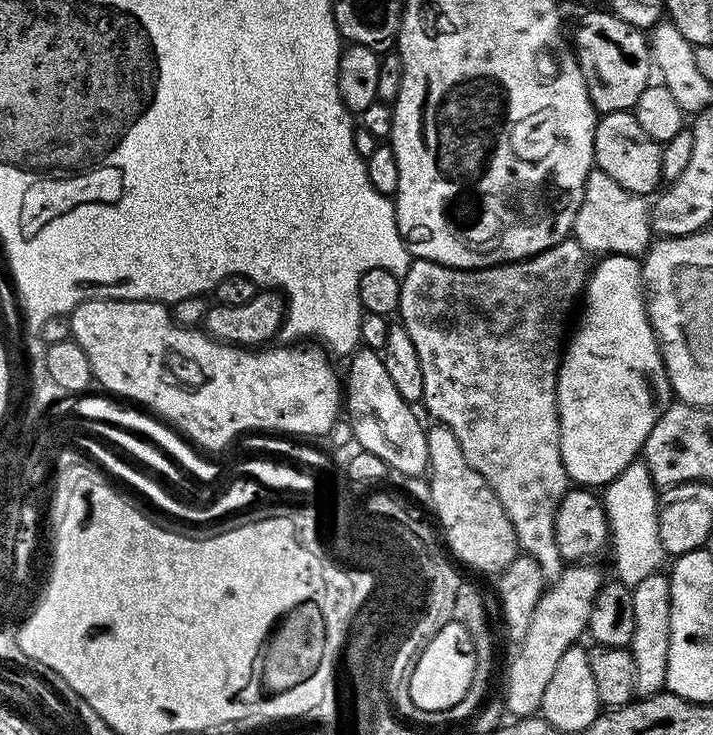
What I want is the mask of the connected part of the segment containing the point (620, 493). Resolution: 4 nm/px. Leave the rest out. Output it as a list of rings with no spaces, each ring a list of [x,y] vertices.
[[[643,459],[633,460],[630,466],[626,466],[626,470],[622,470],[622,474],[608,483],[602,492],[602,503],[608,519],[615,579],[631,589],[638,586],[642,578],[650,578],[650,574],[661,571],[666,564],[662,538],[658,538],[658,489]]]

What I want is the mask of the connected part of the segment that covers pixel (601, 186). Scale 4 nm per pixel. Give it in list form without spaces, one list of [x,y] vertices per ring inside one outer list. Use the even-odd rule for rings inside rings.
[[[593,170],[586,178],[582,206],[578,206],[576,211],[571,235],[588,253],[596,255],[597,252],[600,258],[643,257],[654,240],[649,201],[638,194],[630,194],[630,190],[622,190],[614,178]]]

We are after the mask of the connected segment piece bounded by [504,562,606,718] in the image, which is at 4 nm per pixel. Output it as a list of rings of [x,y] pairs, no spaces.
[[[592,562],[569,563],[538,598],[538,606],[534,606],[534,618],[530,618],[530,630],[526,630],[526,638],[519,640],[517,648],[520,649],[508,664],[504,704],[513,712],[513,717],[539,713],[542,694],[546,694],[546,686],[550,678],[554,678],[554,669],[562,654],[574,647],[580,635],[583,637],[587,633],[590,606],[606,582],[606,576],[594,565]]]

